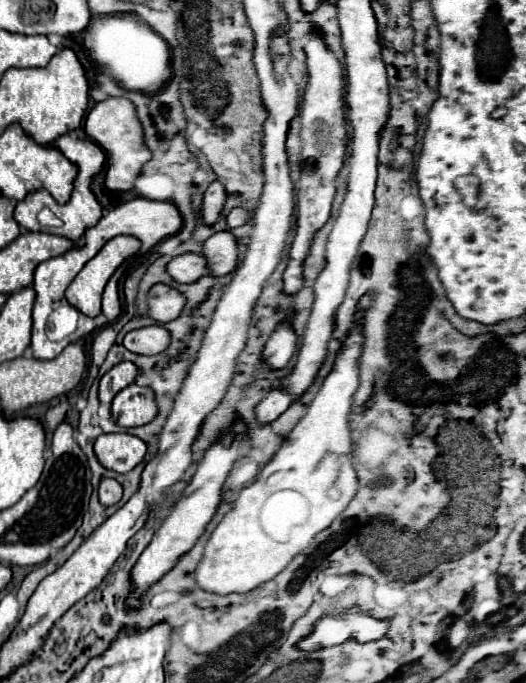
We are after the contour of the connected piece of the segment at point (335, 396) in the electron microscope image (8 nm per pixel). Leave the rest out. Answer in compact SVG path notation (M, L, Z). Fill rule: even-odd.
M357 326L345 340L333 372L325 378L307 414L283 440L257 480L241 490L233 508L211 532L203 558L195 570L195 580L201 590L219 596L245 594L273 580L357 494L359 484L351 464L353 444L349 436L349 412L351 398L359 386L357 358L361 346L363 334L361 326Z

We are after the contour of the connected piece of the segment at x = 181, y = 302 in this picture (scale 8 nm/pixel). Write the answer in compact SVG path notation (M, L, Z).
M155 284L147 294L147 302L149 302L149 316L161 324L167 324L181 314L187 300L173 286Z

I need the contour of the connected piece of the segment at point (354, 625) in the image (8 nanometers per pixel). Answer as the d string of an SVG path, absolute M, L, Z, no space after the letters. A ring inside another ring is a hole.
M357 608L341 616L325 616L315 624L315 632L301 640L297 646L301 650L317 650L323 646L341 644L347 638L355 638L359 642L377 640L387 632L387 620L375 620Z

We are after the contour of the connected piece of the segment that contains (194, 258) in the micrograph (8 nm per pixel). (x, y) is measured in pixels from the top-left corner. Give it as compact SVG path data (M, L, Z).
M181 254L167 264L167 272L175 282L191 284L207 274L207 262L199 254Z

